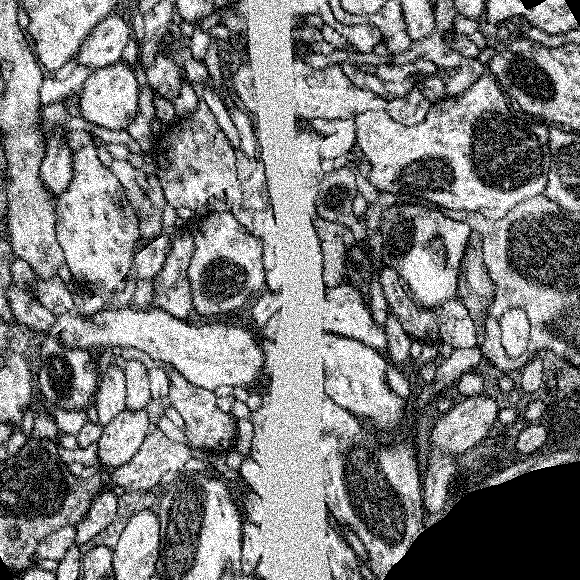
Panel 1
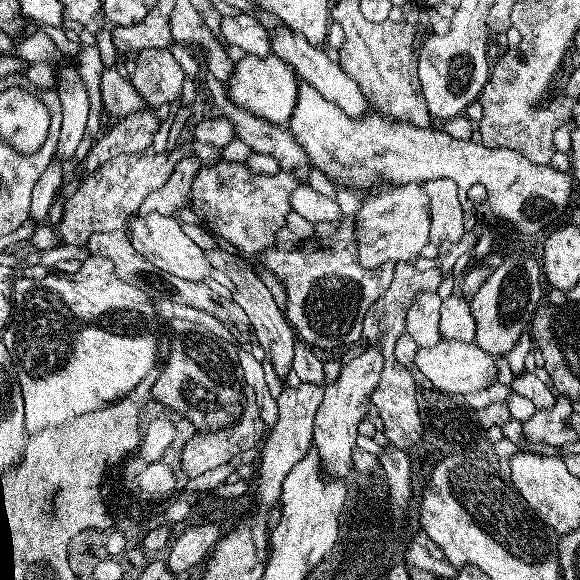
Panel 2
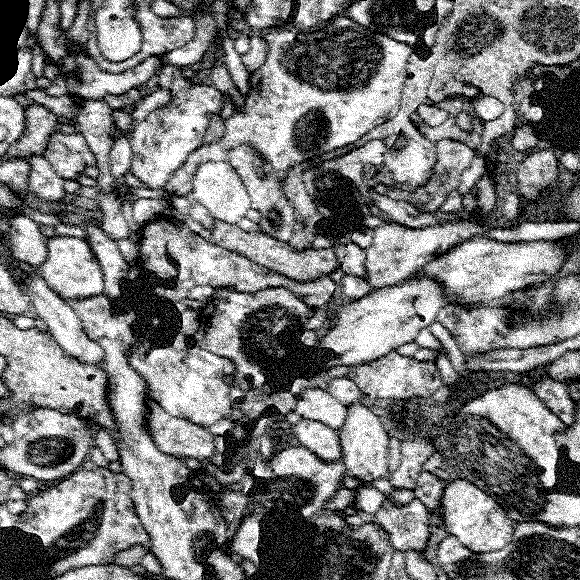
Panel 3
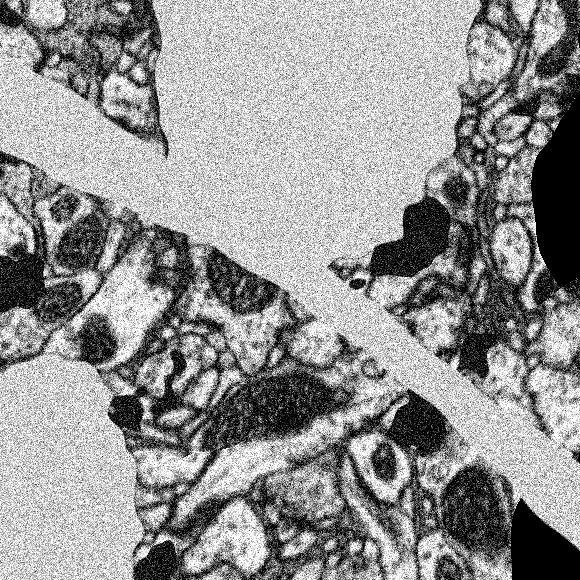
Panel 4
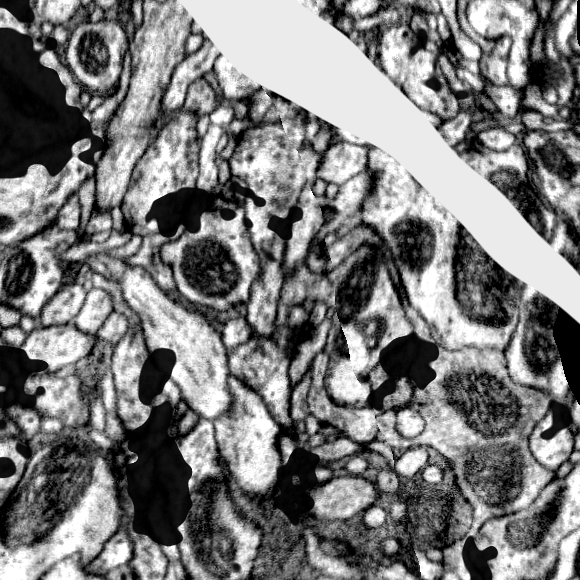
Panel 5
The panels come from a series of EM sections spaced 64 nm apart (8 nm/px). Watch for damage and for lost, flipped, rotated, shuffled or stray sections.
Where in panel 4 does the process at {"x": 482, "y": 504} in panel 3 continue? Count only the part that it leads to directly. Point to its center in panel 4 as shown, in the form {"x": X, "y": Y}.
{"x": 483, "y": 54}

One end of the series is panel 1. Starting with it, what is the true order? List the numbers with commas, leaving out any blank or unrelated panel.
1, 5, 3, 2, 4

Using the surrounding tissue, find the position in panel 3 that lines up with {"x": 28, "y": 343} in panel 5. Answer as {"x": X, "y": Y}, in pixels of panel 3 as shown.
{"x": 361, "y": 480}

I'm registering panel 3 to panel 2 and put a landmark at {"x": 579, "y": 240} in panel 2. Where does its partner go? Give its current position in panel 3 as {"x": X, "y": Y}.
{"x": 251, "y": 548}

